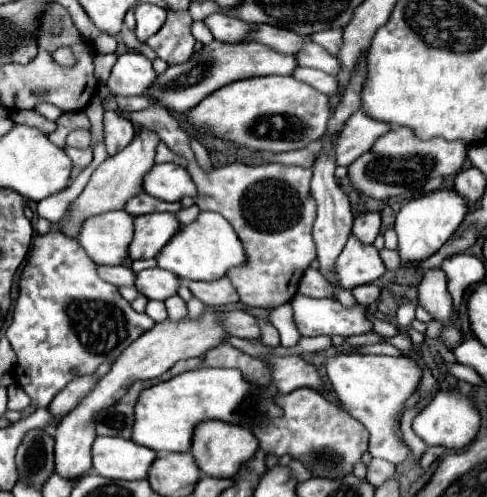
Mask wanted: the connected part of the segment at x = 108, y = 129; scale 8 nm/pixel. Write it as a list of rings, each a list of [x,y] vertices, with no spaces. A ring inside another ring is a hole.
[[[105,112],[103,116],[103,142],[107,146],[107,154],[115,156],[133,140],[133,124],[119,116],[117,112]]]

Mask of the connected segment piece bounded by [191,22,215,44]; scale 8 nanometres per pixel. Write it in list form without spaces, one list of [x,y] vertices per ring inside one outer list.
[[[195,22],[193,28],[191,28],[191,32],[193,32],[193,36],[195,36],[199,42],[203,42],[203,44],[209,44],[211,40],[215,40],[215,38],[209,34],[209,28],[203,26],[203,22]]]

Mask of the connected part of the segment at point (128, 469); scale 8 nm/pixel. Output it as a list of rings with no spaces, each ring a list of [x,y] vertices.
[[[97,436],[93,444],[93,470],[105,478],[143,480],[157,452],[125,438]]]

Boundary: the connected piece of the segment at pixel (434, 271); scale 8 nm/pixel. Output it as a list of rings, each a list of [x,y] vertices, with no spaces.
[[[431,268],[425,272],[421,284],[419,284],[419,304],[427,308],[435,320],[447,322],[453,314],[451,294],[447,290],[447,276],[441,268]]]

